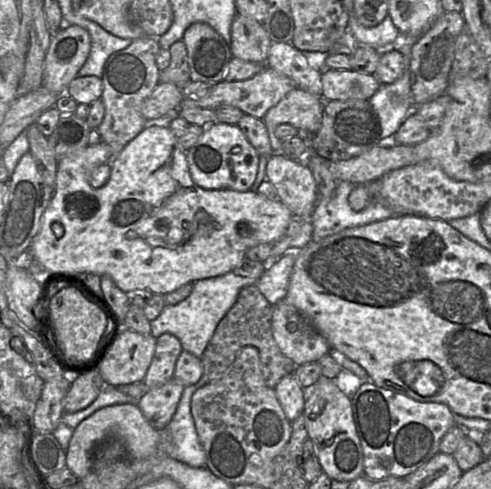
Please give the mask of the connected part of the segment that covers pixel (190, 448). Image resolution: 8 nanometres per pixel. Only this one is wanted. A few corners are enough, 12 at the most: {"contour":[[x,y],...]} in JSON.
{"contour":[[202,375],[185,386],[167,425],[168,456],[195,468],[206,454],[191,413],[194,392],[208,382]]}

